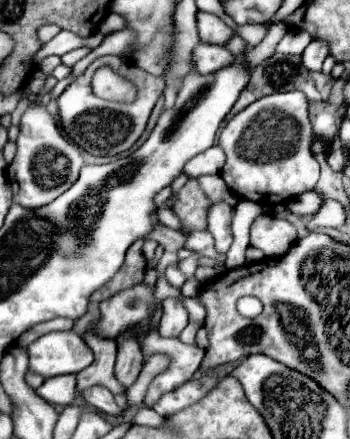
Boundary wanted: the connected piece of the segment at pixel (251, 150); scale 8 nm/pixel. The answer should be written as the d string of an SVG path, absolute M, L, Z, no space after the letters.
M294 90L294 92L280 92L280 94L264 96L252 102L242 112L238 112L220 132L218 146L226 152L226 164L220 174L226 180L228 188L238 198L246 198L258 204L284 204L306 190L314 190L318 182L320 164L310 150L312 142L314 142L314 132L308 118L308 98L302 92L298 94Z

